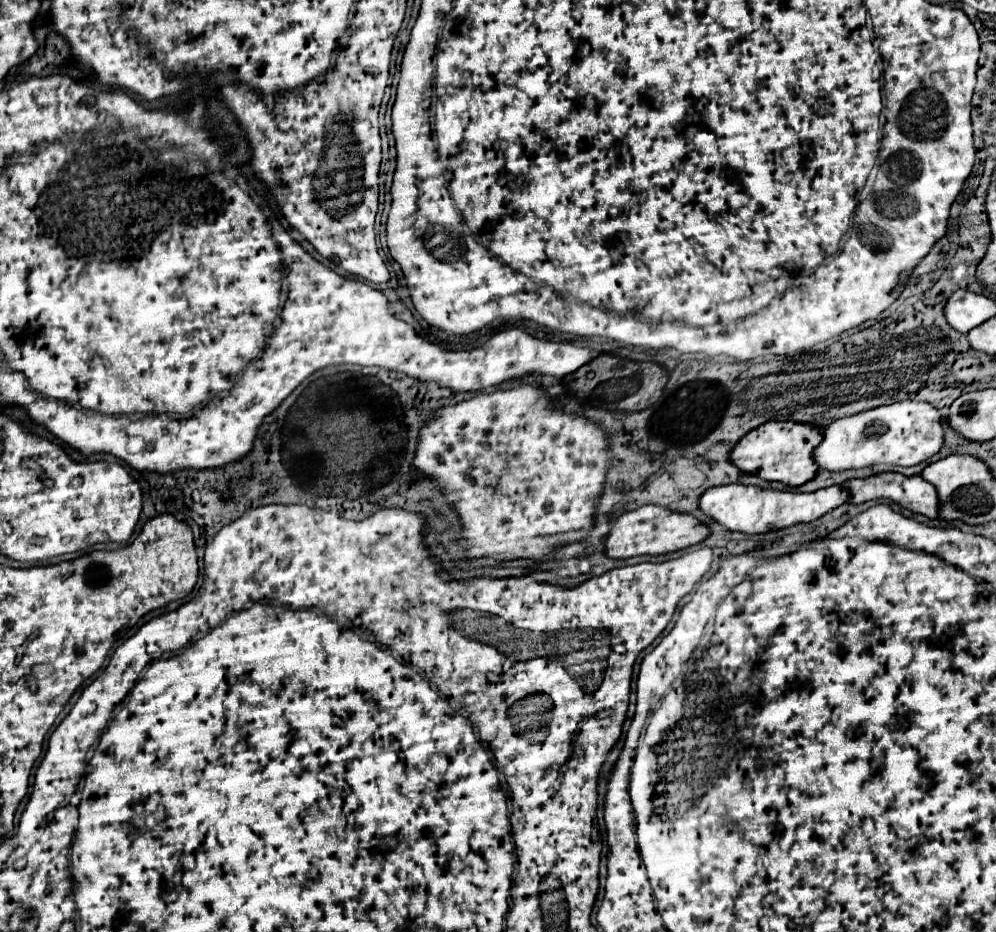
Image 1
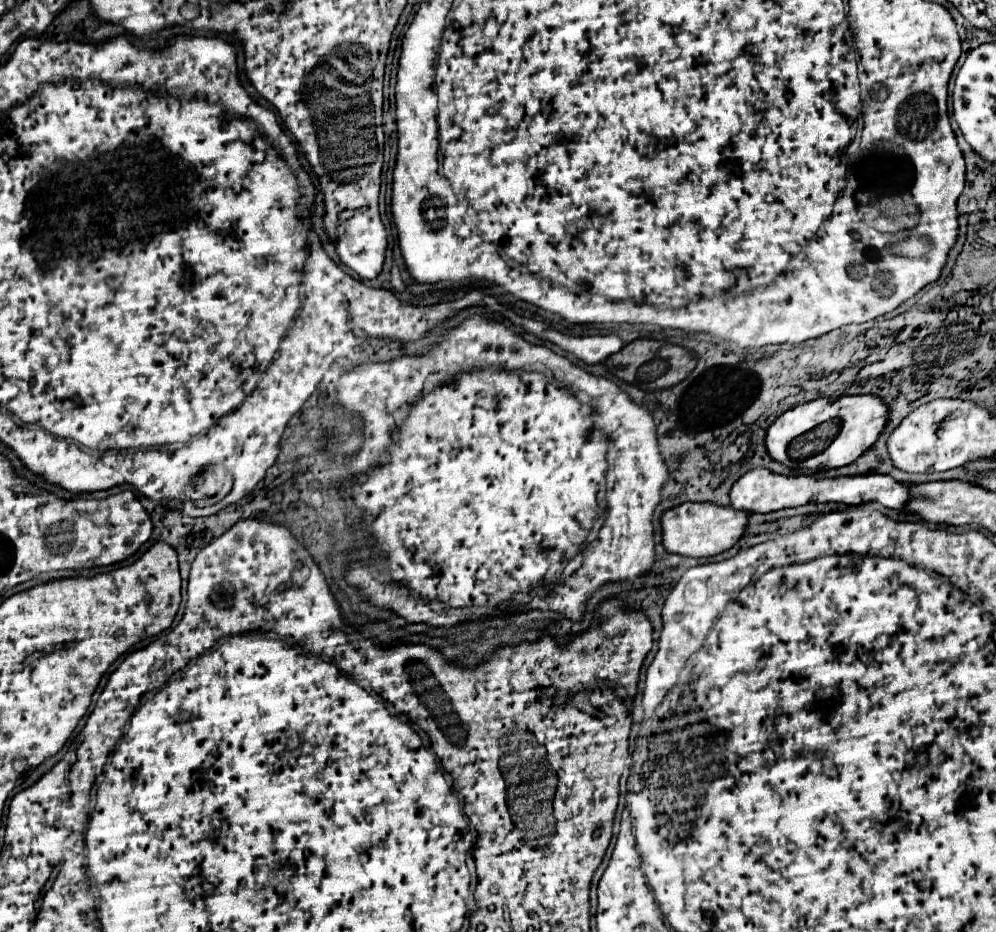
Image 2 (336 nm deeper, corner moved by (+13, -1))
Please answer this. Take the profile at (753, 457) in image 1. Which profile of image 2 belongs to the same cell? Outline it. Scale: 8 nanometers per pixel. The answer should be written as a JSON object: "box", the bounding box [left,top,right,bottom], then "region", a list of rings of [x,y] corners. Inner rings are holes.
{"box":[767,394,891,472],"region":[[[873,394],[831,396],[799,404],[779,416],[767,430],[769,456],[793,470],[809,468],[821,472],[847,466],[877,442],[887,426],[889,410],[891,408]]]}

